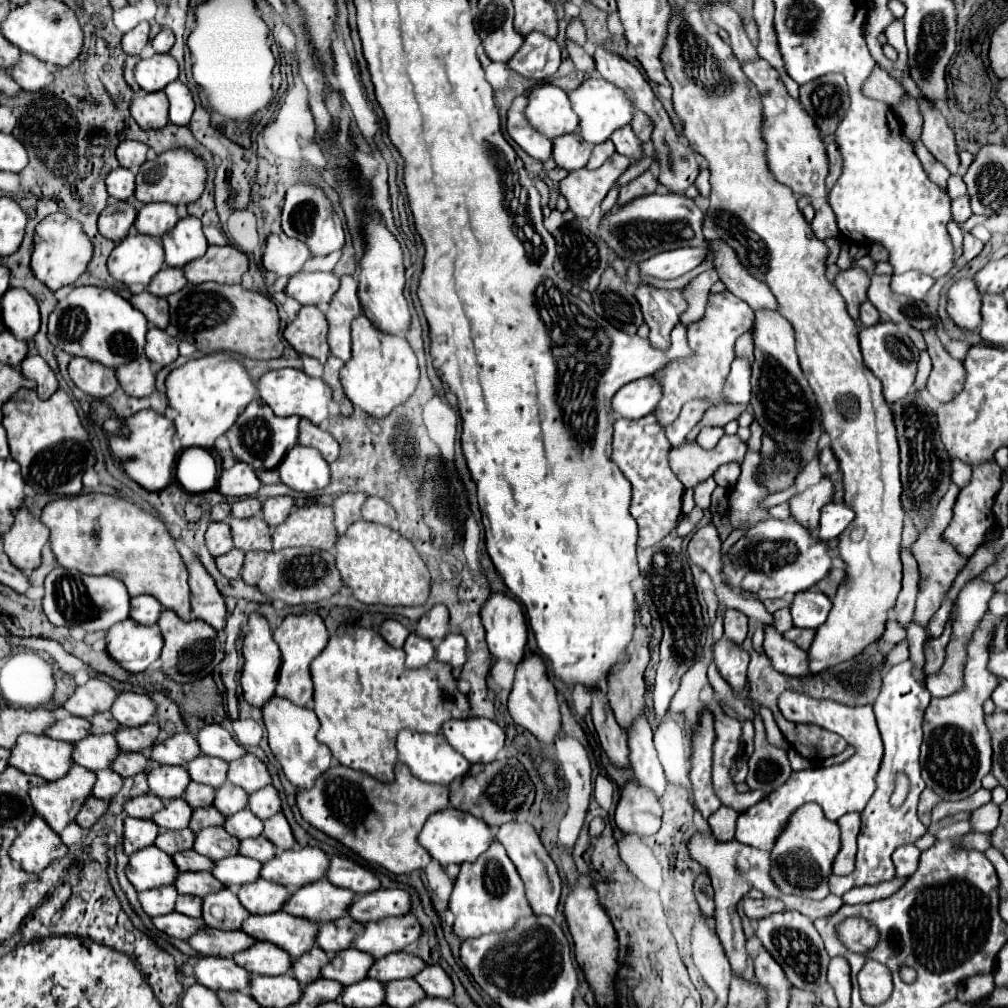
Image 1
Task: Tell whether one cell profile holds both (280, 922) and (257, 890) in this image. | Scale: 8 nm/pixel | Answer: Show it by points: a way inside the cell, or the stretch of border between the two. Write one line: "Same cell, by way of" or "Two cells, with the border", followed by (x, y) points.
Two cells, with the border (251, 914), (263, 915), (268, 913), (275, 913), (276, 911), (281, 910)

